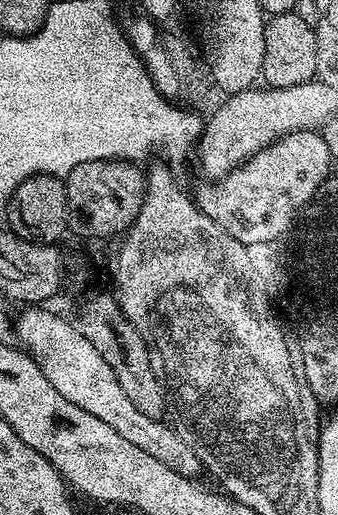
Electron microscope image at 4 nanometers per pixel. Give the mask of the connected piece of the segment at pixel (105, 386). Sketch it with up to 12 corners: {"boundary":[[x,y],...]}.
{"boundary":[[23,308],[16,337],[69,403],[182,476],[199,450],[142,415],[79,326]]}

